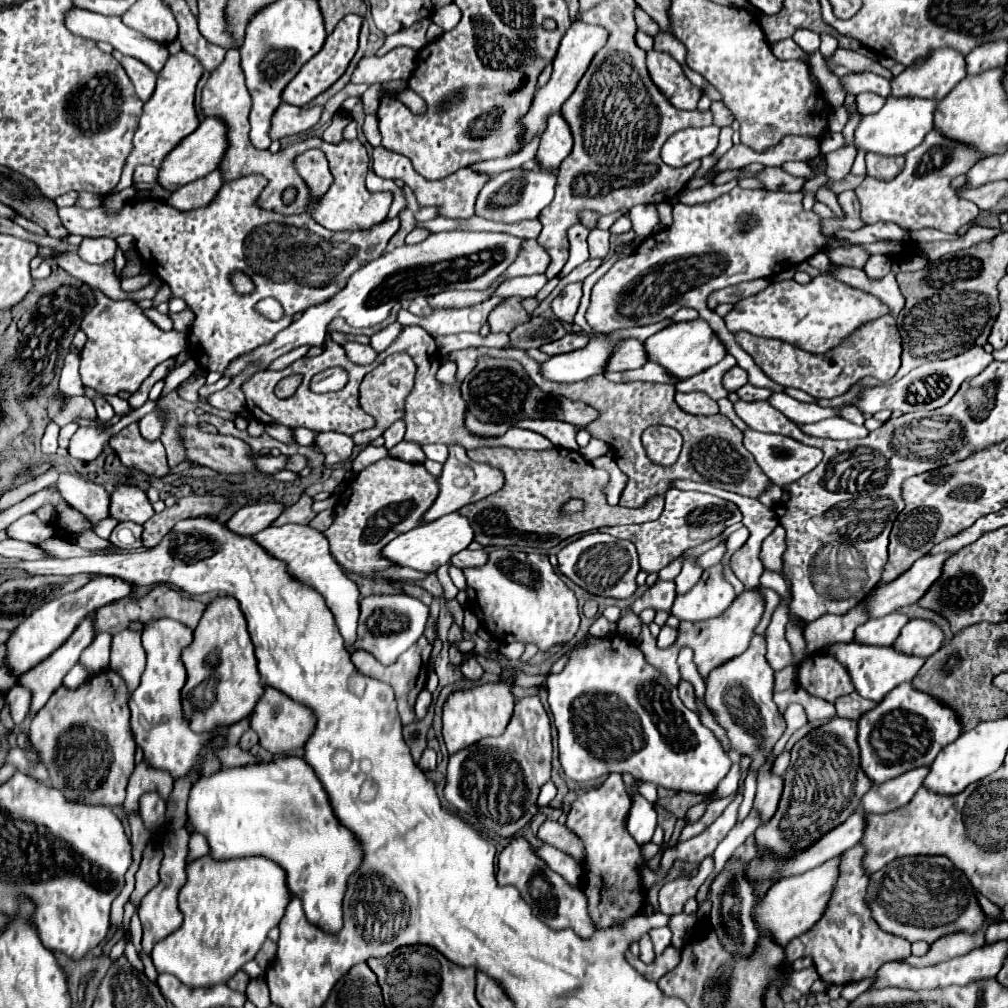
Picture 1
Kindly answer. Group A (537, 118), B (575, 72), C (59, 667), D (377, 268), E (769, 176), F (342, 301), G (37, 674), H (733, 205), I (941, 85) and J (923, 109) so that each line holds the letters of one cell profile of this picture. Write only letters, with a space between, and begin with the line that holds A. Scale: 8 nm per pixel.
A B
C G
D F
E
H
I
J

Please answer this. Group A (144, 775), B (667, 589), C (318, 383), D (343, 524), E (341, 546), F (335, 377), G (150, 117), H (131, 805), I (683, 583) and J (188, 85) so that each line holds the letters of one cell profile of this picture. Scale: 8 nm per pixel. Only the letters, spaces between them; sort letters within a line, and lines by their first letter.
A H
B
C F
D E
G J
I

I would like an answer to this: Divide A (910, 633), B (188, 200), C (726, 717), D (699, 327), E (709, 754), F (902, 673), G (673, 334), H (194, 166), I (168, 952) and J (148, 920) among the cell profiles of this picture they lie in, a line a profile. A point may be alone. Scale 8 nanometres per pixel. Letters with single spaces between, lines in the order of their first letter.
A
B
C
D G
E
F
H
I
J

